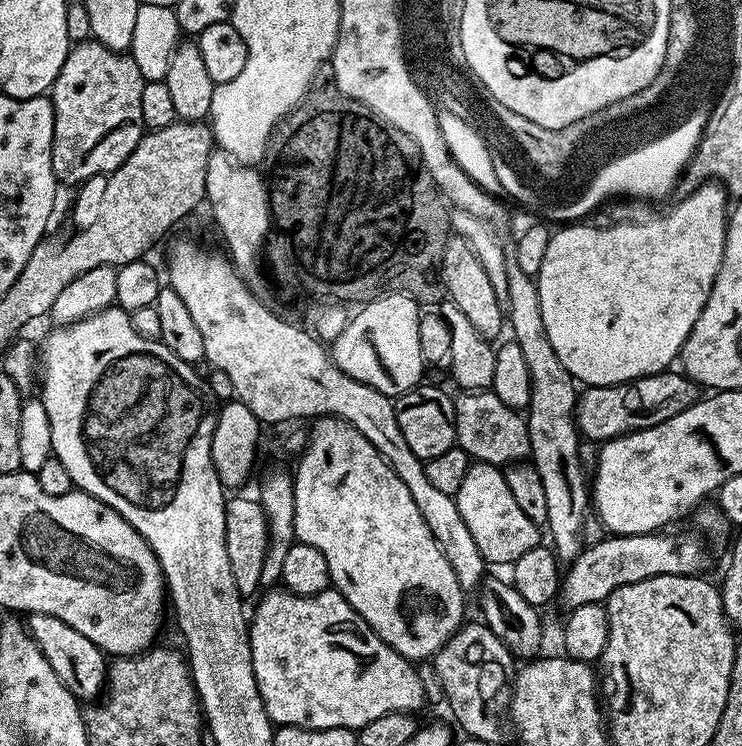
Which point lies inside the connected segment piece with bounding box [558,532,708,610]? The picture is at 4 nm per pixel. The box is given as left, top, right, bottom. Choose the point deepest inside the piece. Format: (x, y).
(608, 564)

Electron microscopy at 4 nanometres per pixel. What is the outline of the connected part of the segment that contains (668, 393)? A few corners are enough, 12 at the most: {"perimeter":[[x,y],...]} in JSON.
{"perimeter":[[680,370],[588,386],[576,426],[589,441],[658,426],[694,406]]}

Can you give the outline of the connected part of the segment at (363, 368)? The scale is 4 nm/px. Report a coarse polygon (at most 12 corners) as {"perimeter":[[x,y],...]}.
{"perimeter":[[369,300],[332,361],[390,397],[424,376],[421,305]]}

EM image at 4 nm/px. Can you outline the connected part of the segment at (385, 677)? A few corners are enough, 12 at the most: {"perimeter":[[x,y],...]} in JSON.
{"perimeter":[[340,592],[250,616],[273,725],[358,730],[425,707],[417,665]]}

